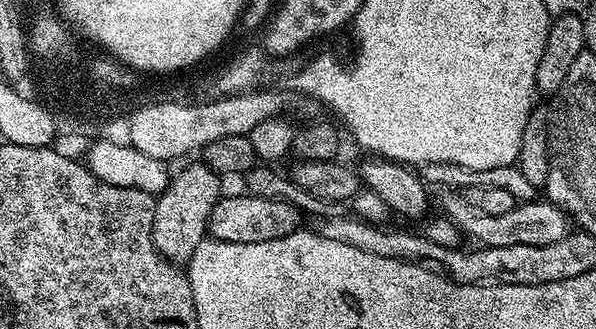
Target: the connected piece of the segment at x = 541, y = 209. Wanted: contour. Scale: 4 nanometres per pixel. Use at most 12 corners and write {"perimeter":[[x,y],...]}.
{"perimeter":[[463,192],[440,194],[439,212],[484,247],[542,247],[570,231],[547,199],[486,215]]}

